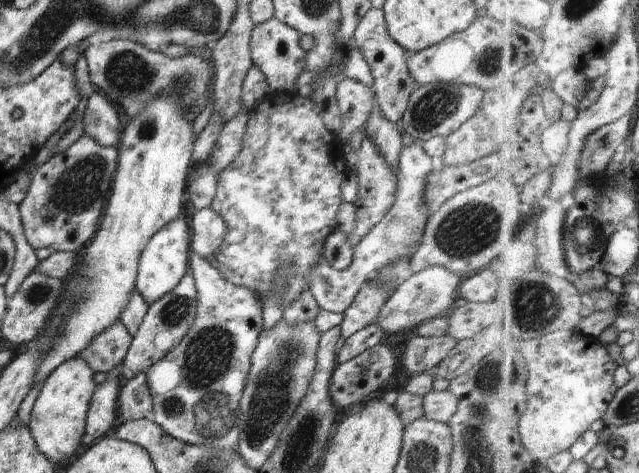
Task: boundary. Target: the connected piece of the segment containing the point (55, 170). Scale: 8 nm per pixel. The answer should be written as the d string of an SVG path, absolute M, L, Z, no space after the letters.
M82 135L69 148L55 154L39 168L32 172L31 185L23 202L18 205L23 231L27 243L34 250L50 248L57 252L73 252L81 254L91 236L97 233L97 220L101 218L101 210L106 207L110 195L112 181L118 166L117 148L105 147L95 142L91 136Z

